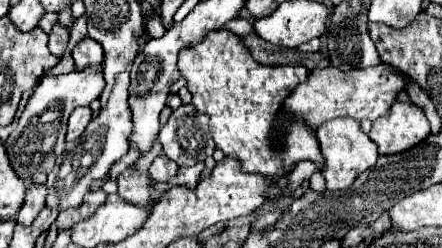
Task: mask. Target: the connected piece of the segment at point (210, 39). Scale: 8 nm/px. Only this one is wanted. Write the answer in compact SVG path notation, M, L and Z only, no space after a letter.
M216 29L210 31L196 47L184 49L180 53L178 67L182 71L182 77L188 81L186 87L192 93L192 105L200 113L210 117L210 133L216 147L222 149L226 157L238 159L246 173L260 173L270 179L288 177L292 173L292 167L300 161L312 161L320 167L320 171L324 171L324 157L320 153L318 137L312 127L308 127L308 123L300 119L282 119L284 99L296 89L298 83L304 83L308 79L308 69L304 65L260 65L252 59L252 55L244 49L234 33Z

